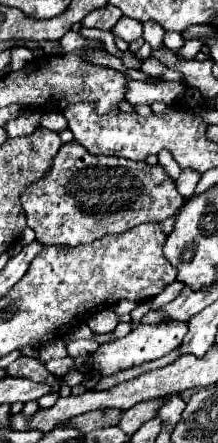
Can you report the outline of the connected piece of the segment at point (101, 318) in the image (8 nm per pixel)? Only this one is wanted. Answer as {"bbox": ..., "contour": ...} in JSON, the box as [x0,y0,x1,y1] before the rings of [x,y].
{"bbox":[88,309,118,335],"contour":[[[106,309],[106,311],[100,311],[96,313],[90,321],[88,321],[88,327],[94,331],[94,335],[104,335],[104,333],[112,333],[116,329],[118,321],[116,321],[116,313],[112,309]]]}

